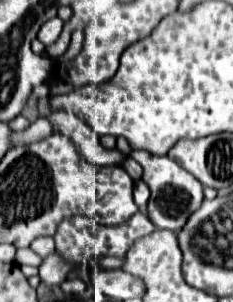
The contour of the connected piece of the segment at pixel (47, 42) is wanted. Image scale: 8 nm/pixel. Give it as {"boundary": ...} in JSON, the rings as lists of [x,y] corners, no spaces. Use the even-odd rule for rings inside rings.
{"boundary":[[[60,18],[48,20],[48,22],[40,28],[40,32],[38,32],[38,40],[40,40],[44,46],[52,46],[52,44],[60,38],[62,26],[64,26],[64,22],[62,22]]]}

